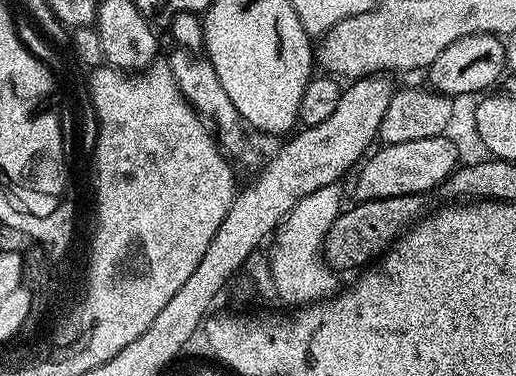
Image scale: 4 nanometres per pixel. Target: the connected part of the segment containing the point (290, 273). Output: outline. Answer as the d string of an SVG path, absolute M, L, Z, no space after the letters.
M340 187L320 188L298 202L281 221L272 237L273 253L268 253L269 273L273 276L273 292L292 306L316 304L336 293L338 273L325 262L325 235L335 218L343 211Z

